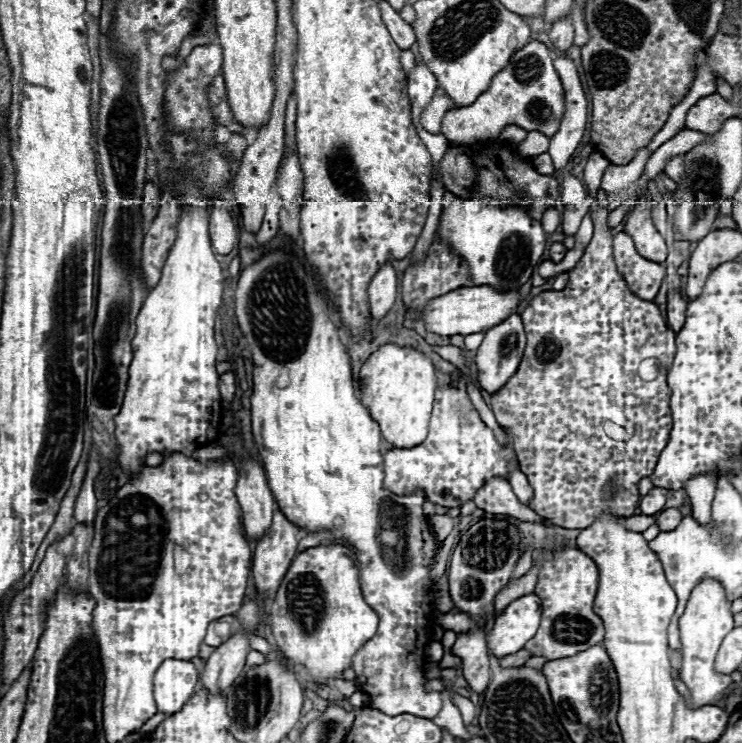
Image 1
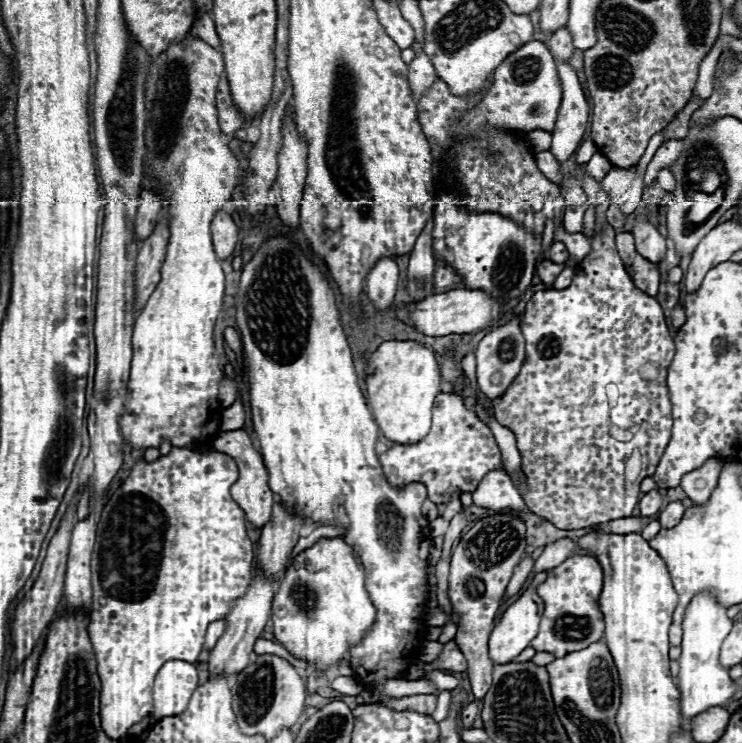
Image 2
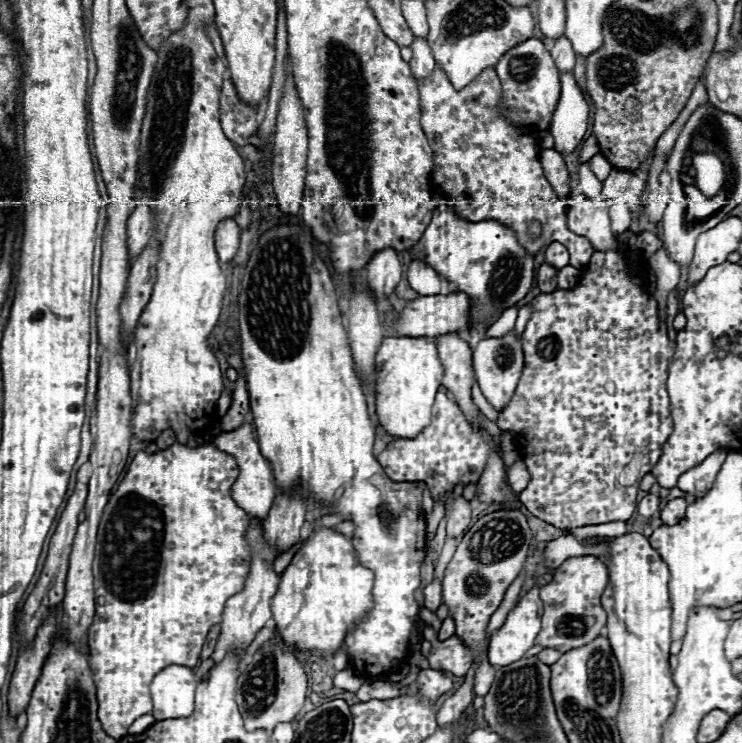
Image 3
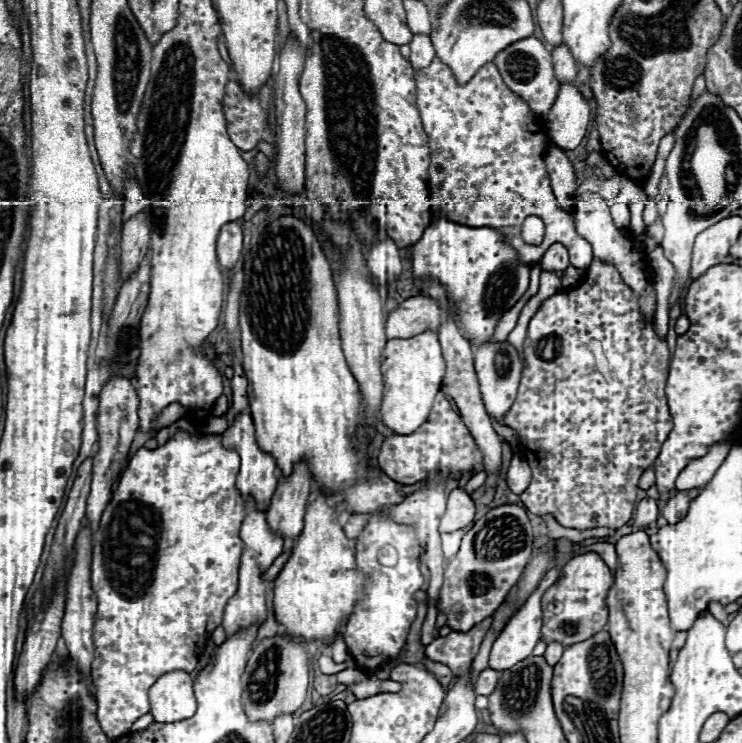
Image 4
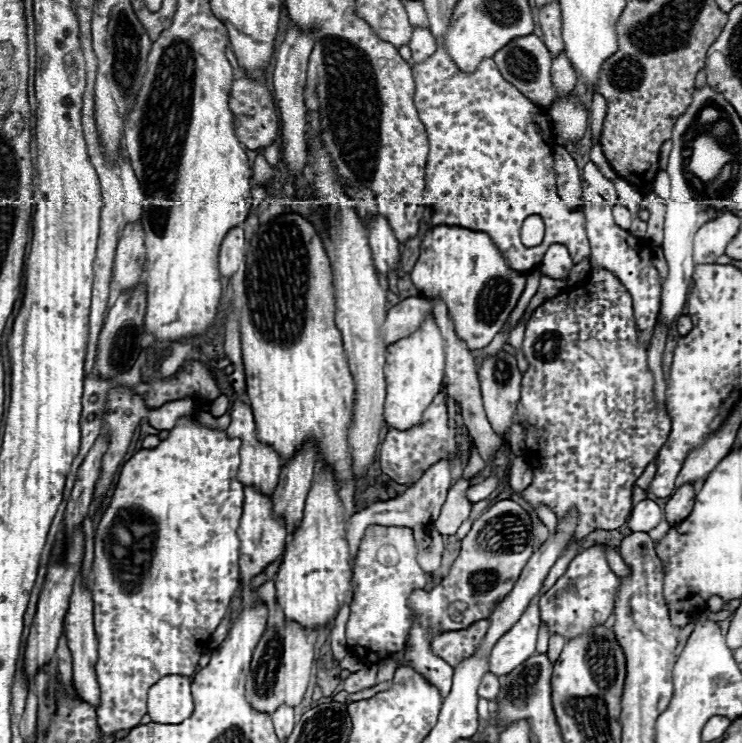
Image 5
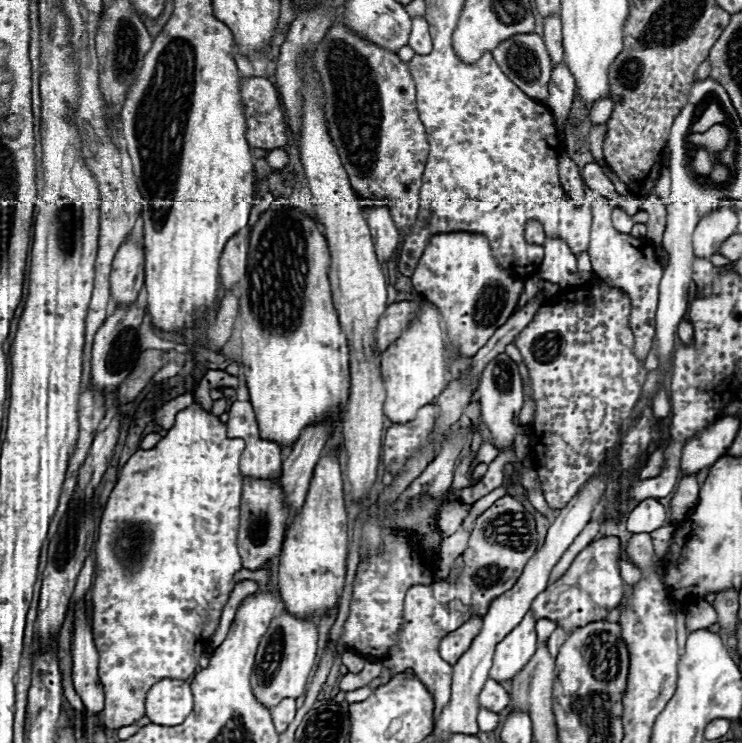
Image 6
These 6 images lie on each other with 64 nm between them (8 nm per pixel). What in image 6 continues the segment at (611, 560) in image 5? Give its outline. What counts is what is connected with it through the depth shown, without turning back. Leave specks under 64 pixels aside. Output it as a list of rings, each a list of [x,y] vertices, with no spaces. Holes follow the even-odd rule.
[[[620,560],[620,574],[628,586],[636,586],[642,580],[642,570],[626,560]]]

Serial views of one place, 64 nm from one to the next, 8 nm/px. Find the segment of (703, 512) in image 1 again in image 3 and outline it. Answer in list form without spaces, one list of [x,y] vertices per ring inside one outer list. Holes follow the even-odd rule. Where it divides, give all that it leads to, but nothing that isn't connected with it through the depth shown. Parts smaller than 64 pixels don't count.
[[[724,448],[716,450],[698,466],[686,470],[678,478],[678,488],[688,494],[694,494],[696,498],[702,498],[702,494],[706,494],[710,490],[710,486],[714,484],[714,478],[718,474],[718,470],[722,468],[724,460],[726,460],[726,450]]]

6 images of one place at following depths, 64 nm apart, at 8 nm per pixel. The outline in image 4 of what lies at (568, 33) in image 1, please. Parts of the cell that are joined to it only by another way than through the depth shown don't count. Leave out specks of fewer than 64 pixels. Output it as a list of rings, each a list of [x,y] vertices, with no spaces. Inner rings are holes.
[[[562,44],[552,52],[552,62],[554,62],[554,74],[558,78],[560,84],[570,84],[574,82],[578,70],[576,70],[576,62],[570,54],[570,50]]]

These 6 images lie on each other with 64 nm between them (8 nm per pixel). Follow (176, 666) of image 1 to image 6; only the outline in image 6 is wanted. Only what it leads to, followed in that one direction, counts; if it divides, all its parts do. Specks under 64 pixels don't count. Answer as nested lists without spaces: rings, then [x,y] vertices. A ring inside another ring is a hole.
[[[164,678],[156,682],[146,698],[146,716],[160,726],[178,726],[192,712],[192,692],[186,680]]]

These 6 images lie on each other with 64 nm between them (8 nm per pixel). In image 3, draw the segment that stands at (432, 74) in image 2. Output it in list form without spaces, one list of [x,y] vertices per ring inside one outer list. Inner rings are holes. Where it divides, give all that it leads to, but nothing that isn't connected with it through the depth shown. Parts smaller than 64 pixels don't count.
[[[414,38],[412,42],[412,60],[410,60],[410,68],[412,74],[416,78],[426,78],[426,74],[430,74],[430,70],[434,68],[434,56],[432,50],[428,46],[428,42],[424,38]]]

